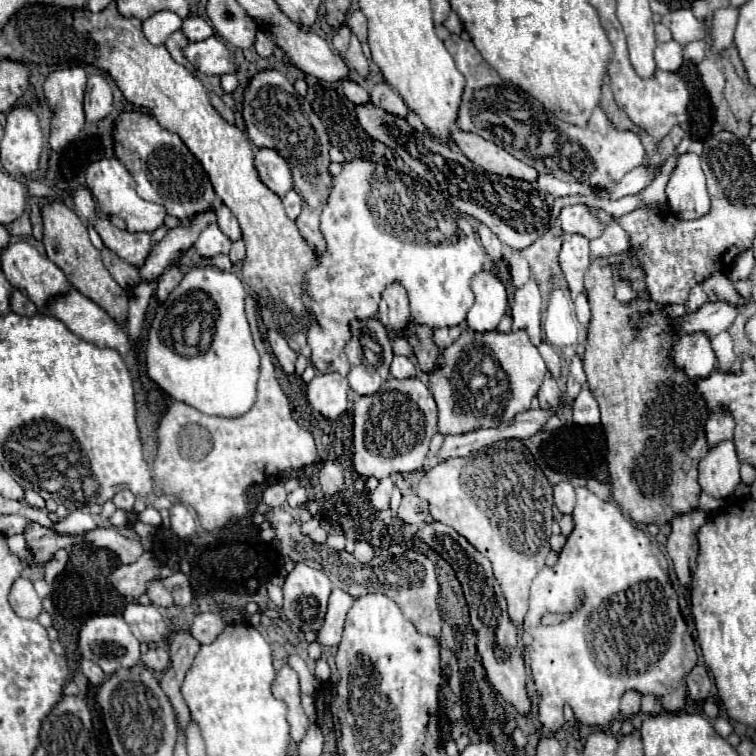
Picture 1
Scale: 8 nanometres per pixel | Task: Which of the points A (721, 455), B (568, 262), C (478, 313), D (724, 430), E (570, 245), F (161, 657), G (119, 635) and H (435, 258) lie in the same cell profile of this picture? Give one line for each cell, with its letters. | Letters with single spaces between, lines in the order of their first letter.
A
B E
C
D
F
G
H

